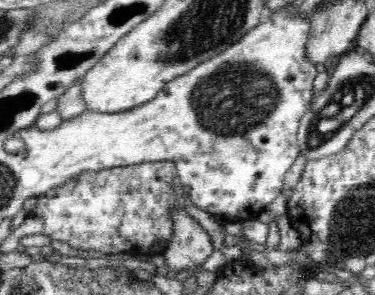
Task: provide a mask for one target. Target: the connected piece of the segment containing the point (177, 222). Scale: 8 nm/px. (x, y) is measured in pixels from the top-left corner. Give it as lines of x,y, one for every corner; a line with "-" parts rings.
174,206
171,210
174,229
164,253
166,265
177,272
204,263
214,251
210,235
184,208

